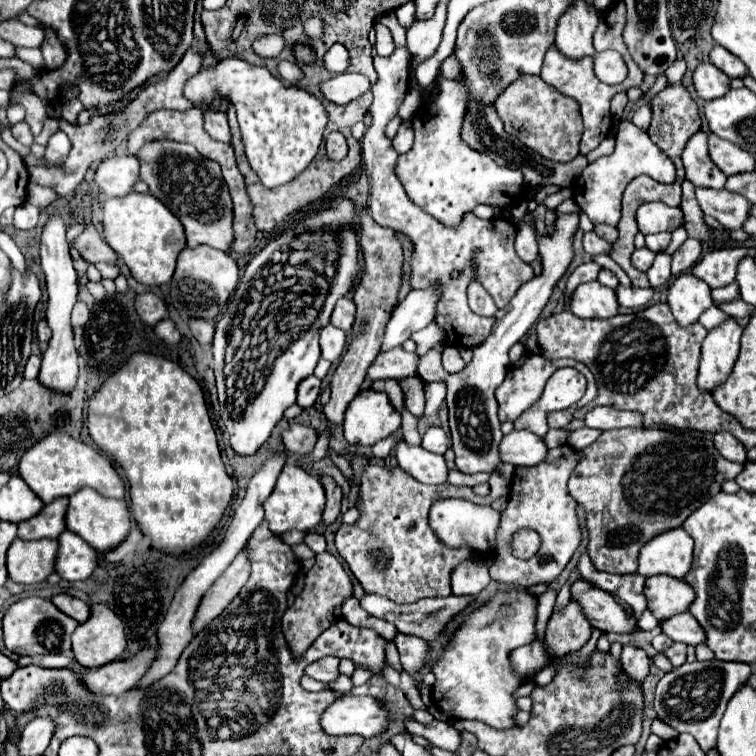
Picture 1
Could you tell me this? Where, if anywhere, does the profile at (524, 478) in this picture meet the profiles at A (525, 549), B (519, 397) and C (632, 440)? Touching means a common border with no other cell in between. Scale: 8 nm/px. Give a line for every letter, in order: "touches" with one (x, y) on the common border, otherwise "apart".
A: touches (516, 531)
B: apart
C: touches (570, 476)

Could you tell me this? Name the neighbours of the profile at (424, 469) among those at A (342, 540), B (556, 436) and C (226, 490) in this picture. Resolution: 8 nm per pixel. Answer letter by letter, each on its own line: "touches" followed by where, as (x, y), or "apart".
A: touches (417, 479)
B: apart
C: apart

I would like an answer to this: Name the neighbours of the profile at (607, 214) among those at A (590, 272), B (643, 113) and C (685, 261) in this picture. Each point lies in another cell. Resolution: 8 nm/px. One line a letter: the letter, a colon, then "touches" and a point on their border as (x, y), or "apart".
A: apart
B: touches (637, 126)
C: apart

